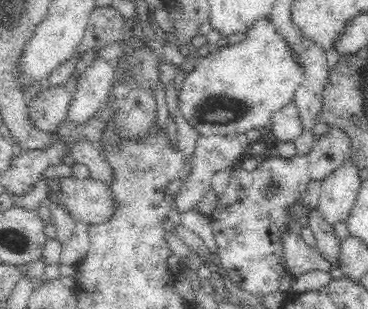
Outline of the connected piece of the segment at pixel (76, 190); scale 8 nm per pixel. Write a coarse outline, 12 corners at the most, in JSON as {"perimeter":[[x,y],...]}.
{"perimeter":[[62,178],[75,220],[91,225],[115,217],[121,202],[111,186]]}

